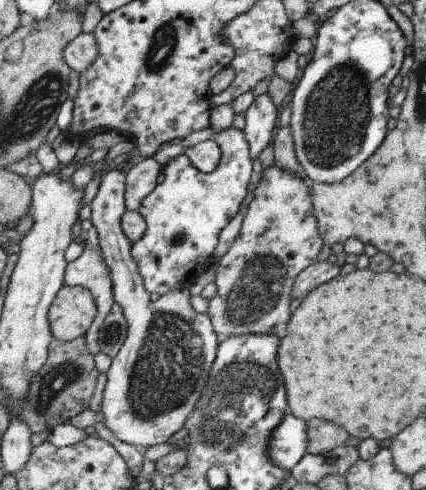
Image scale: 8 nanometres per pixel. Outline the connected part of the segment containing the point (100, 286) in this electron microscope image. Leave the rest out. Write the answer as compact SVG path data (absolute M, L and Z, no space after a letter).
M84 220L81 222L81 234L80 238L78 238L78 242L80 242L79 244L84 248L84 254L82 254L78 260L69 264L67 274L65 276L65 285L84 286L84 288L88 288L88 290L94 294L94 298L96 298L96 303L98 304L97 318L94 324L88 328L88 332L84 334L83 338L86 338L86 344L88 344L90 352L96 356L96 368L98 368L98 372L106 373L113 360L100 352L97 343L97 335L99 333L99 329L103 325L104 318L108 318L110 308L115 304L111 269L108 268L109 266L104 262L104 254L103 251L100 250L100 244L98 244L98 230L93 228L92 220Z

